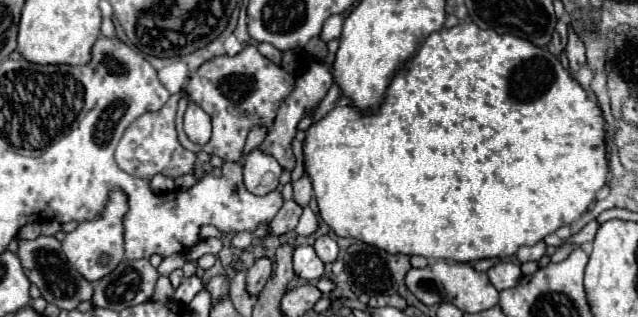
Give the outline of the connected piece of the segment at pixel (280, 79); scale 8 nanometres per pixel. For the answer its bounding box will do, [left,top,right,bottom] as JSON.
[177,45,295,161]

